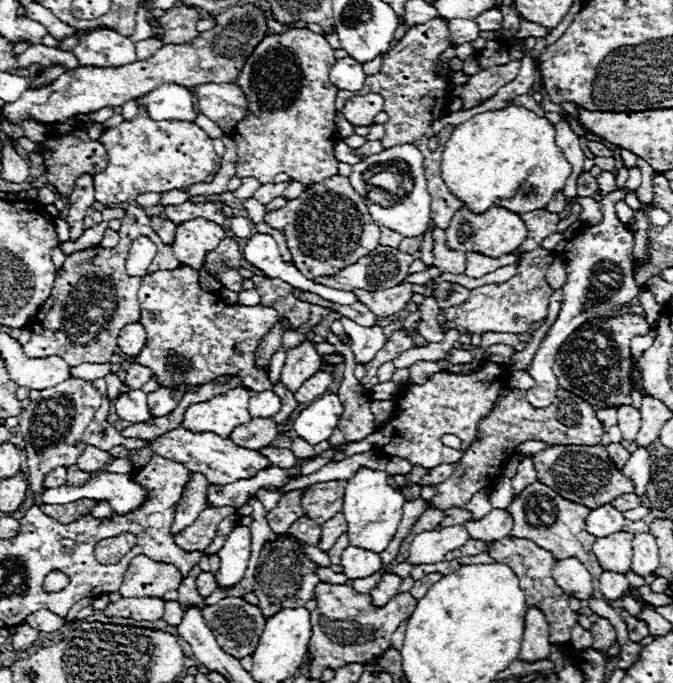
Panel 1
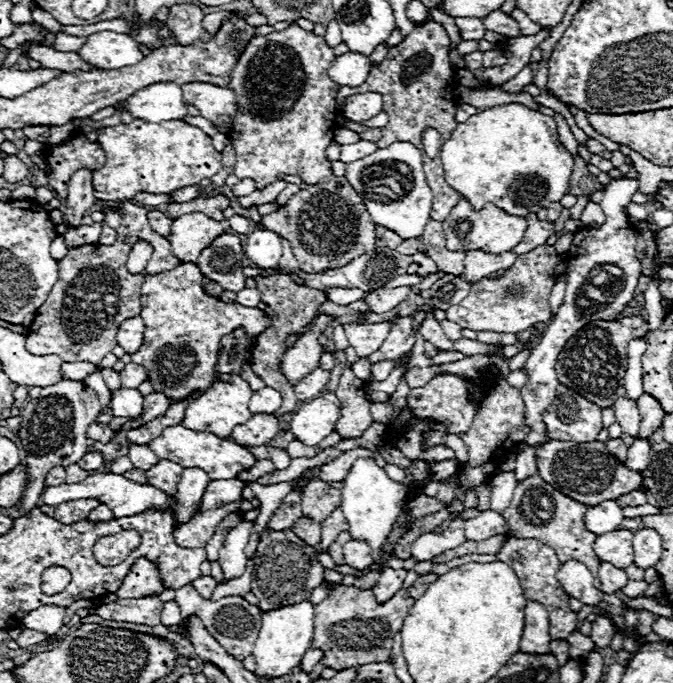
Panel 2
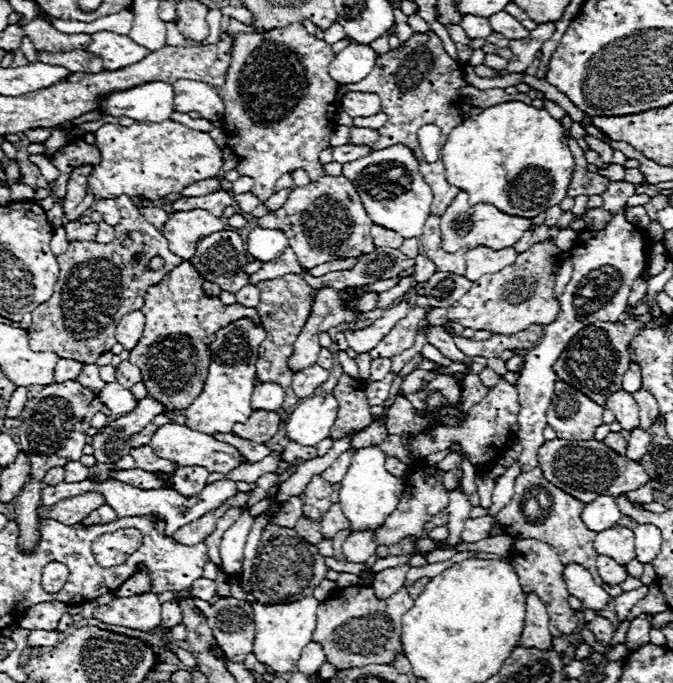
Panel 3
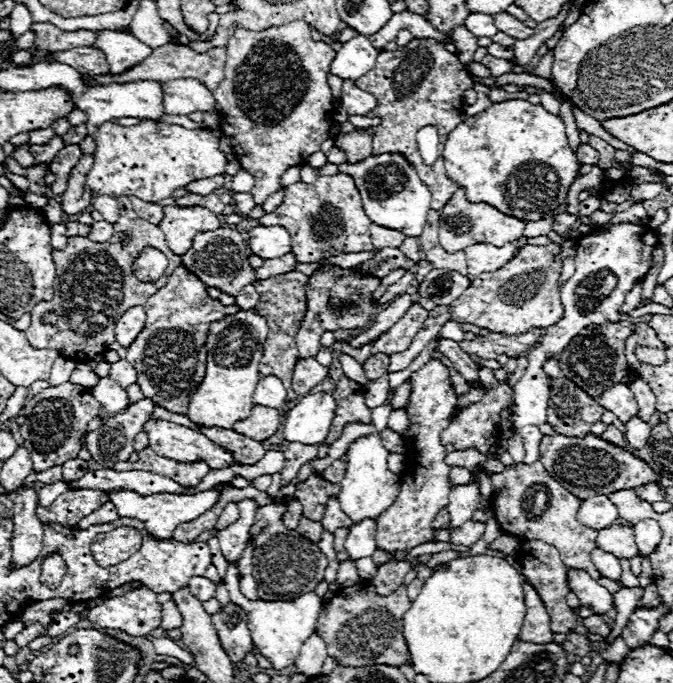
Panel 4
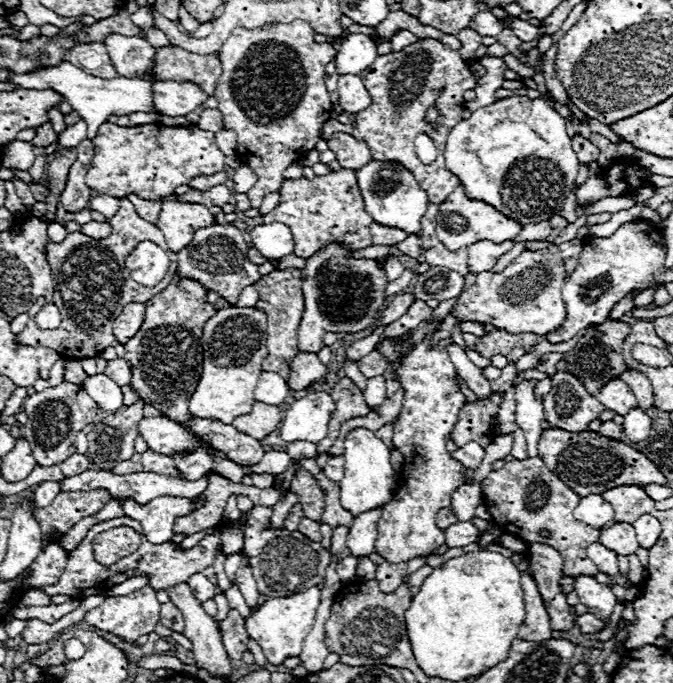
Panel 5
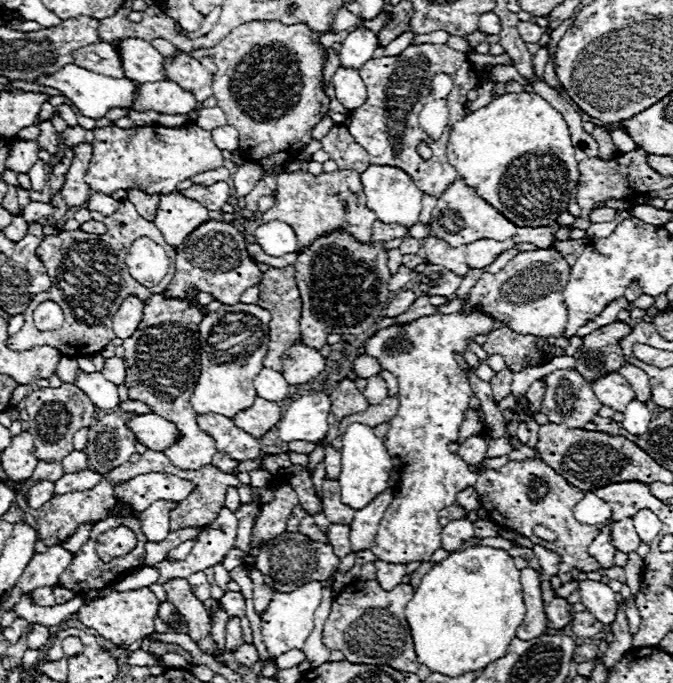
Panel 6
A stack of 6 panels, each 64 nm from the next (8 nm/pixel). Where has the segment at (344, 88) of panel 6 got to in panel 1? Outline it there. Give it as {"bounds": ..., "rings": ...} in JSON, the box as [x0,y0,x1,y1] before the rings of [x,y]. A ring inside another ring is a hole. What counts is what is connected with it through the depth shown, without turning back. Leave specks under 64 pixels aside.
{"bounds":[340,94,384,126],"rings":[[[368,94],[368,96],[354,96],[346,102],[346,106],[340,110],[342,116],[352,126],[370,126],[378,112],[382,112],[384,98],[380,94]]]}

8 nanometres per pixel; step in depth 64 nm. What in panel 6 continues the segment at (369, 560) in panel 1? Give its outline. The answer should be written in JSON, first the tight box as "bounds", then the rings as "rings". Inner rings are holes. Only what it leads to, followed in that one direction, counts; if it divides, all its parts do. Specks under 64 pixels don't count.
{"bounds":[350,490,394,552],"rings":[[[388,490],[388,492],[380,494],[380,498],[376,498],[376,502],[370,502],[364,510],[358,510],[354,514],[354,520],[350,524],[350,546],[354,552],[362,552],[362,550],[372,548],[380,518],[384,516],[384,510],[392,502],[392,498],[394,496]]]}

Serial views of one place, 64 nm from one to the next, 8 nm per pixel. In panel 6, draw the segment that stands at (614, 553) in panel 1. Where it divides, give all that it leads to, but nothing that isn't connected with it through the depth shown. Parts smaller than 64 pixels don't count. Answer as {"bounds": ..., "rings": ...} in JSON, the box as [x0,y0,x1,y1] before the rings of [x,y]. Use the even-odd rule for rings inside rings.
{"bounds":[612,518,640,554],"rings":[[[624,518],[620,522],[616,522],[612,526],[612,546],[624,554],[630,554],[630,552],[636,552],[636,548],[640,546],[640,538],[634,530],[634,522],[632,518]]]}

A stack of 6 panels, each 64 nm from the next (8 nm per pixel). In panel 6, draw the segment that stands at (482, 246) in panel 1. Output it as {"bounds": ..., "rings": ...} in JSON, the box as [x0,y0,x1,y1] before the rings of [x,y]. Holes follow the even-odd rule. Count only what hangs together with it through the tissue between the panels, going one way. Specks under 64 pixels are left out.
{"bounds":[430,178,518,248],"rings":[[[458,178],[450,186],[450,190],[446,190],[446,194],[442,194],[436,200],[436,208],[432,212],[430,228],[440,240],[448,242],[452,248],[466,246],[466,244],[476,242],[480,238],[490,238],[490,240],[502,242],[506,238],[512,238],[518,230],[516,224],[508,222],[508,218],[504,218],[498,210],[494,210],[488,202],[484,202],[472,188],[468,188],[462,178]]]}

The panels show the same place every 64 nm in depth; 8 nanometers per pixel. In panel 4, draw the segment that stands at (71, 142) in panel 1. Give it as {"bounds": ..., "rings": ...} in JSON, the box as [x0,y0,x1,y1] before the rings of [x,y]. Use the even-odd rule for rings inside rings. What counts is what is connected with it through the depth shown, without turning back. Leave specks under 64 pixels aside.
{"bounds":[50,144,82,196],"rings":[[[70,144],[70,146],[64,146],[50,162],[50,170],[56,174],[56,180],[50,184],[50,190],[60,196],[64,194],[66,190],[66,182],[68,182],[68,176],[72,172],[72,168],[76,166],[76,162],[80,160],[82,156],[82,150],[78,144]]]}

